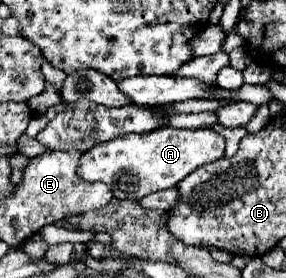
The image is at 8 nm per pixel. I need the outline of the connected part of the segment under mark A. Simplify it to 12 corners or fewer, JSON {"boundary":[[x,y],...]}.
{"boundary":[[214,129],[94,145],[80,177],[116,199],[176,187],[224,157]]}

